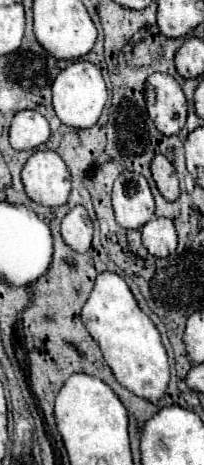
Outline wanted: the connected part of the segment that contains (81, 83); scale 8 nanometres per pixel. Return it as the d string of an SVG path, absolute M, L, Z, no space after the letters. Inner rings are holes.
M76 60L68 68L64 68L52 84L52 104L54 104L56 116L72 128L90 128L90 126L94 126L98 122L100 114L102 114L106 98L108 98L108 92L106 92L102 72L86 60Z

